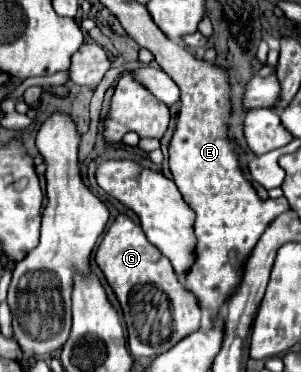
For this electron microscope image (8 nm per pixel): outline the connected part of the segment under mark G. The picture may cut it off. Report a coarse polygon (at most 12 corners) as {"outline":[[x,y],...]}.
{"outline":[[129,216],[95,260],[121,304],[133,356],[199,328],[197,296]]}

